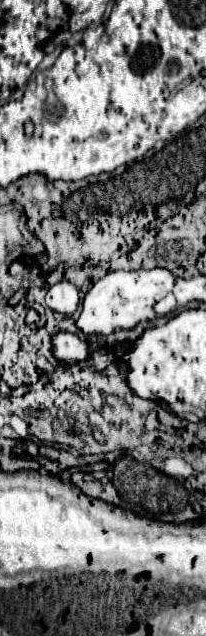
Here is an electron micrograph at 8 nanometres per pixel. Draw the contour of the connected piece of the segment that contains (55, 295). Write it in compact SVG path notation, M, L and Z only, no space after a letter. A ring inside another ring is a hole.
M61 280L57 284L53 284L45 296L45 304L47 308L51 308L57 314L63 316L73 316L79 308L79 288L69 282L69 280Z

